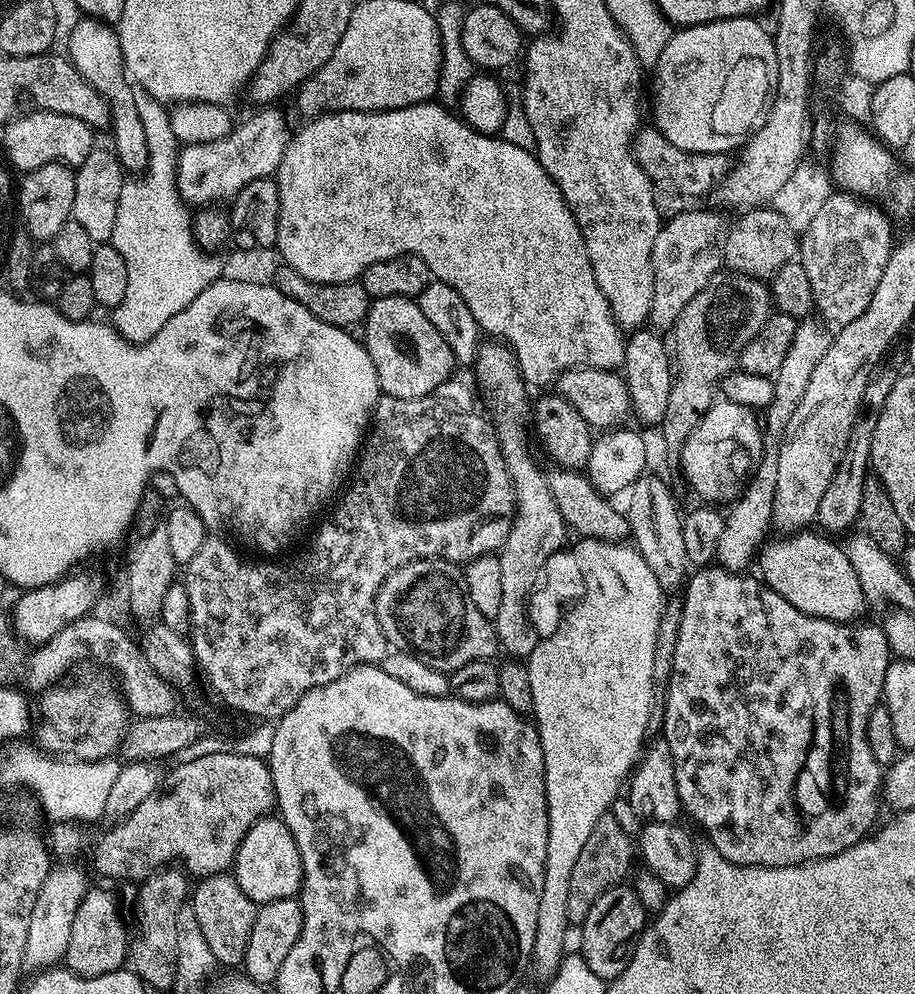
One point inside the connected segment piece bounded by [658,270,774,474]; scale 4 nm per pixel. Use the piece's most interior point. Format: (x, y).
(718, 323)

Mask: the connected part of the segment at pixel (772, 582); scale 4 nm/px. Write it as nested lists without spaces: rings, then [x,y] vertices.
[[[797,530],[785,535],[785,540],[769,539],[758,553],[759,579],[782,594],[790,606],[802,610],[802,614],[843,624],[859,621],[866,609],[866,601],[862,594],[862,582],[858,582],[858,574],[854,574],[850,558],[839,543],[832,541],[835,539],[812,531]]]

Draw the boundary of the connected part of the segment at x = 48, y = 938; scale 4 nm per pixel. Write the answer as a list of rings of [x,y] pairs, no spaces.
[[[60,862],[46,874],[42,890],[38,890],[38,902],[34,902],[34,914],[30,914],[30,930],[26,934],[24,968],[43,970],[59,965],[70,942],[70,930],[74,926],[74,914],[89,890],[89,873],[79,868],[76,862]]]

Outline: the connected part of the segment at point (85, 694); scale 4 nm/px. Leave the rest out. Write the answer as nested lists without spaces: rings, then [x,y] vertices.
[[[92,676],[77,684],[61,682],[39,693],[40,725],[35,725],[35,743],[45,753],[59,758],[98,760],[115,757],[130,723],[130,713],[113,677]]]

